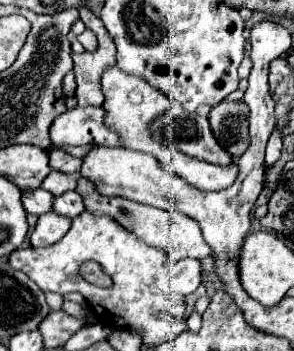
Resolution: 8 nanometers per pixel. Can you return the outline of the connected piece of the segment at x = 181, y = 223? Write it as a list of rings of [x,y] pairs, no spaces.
[[[78,177],[76,183],[78,183],[76,191],[82,195],[86,211],[90,211],[94,215],[108,215],[110,219],[120,223],[126,231],[140,237],[144,243],[148,243],[156,249],[162,249],[172,261],[180,261],[180,259],[186,259],[186,257],[204,259],[204,257],[210,255],[210,247],[206,245],[206,241],[200,233],[200,227],[188,215],[178,213],[178,211],[162,211],[162,209],[156,209],[152,205],[128,201],[126,197],[104,197],[104,195],[98,193],[96,185],[86,177]]]

